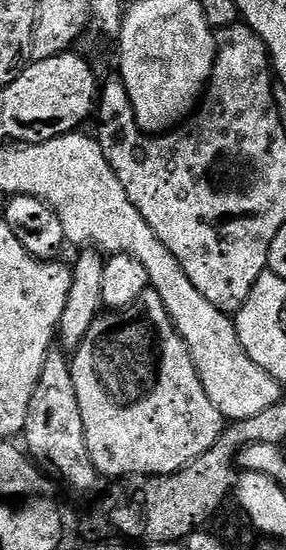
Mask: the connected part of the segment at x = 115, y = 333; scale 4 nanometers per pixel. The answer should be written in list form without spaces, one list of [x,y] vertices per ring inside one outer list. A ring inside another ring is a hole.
[[[151,288],[135,304],[99,315],[87,336],[83,336],[83,344],[72,351],[70,372],[75,396],[79,396],[87,452],[91,452],[91,460],[102,479],[174,474],[203,456],[219,440],[223,429],[219,408],[203,392],[195,360],[191,360],[191,352],[183,336],[179,336],[159,292]]]

